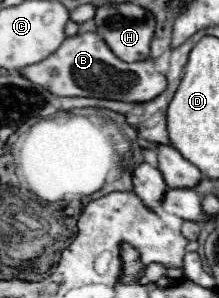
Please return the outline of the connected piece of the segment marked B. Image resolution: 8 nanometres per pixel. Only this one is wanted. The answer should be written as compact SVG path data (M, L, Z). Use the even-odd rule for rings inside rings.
M96 32L66 38L54 54L38 64L26 66L24 70L20 70L20 74L32 78L34 82L40 82L40 86L60 96L94 96L122 102L150 102L166 90L166 78L156 72L148 60L132 64L118 60Z

